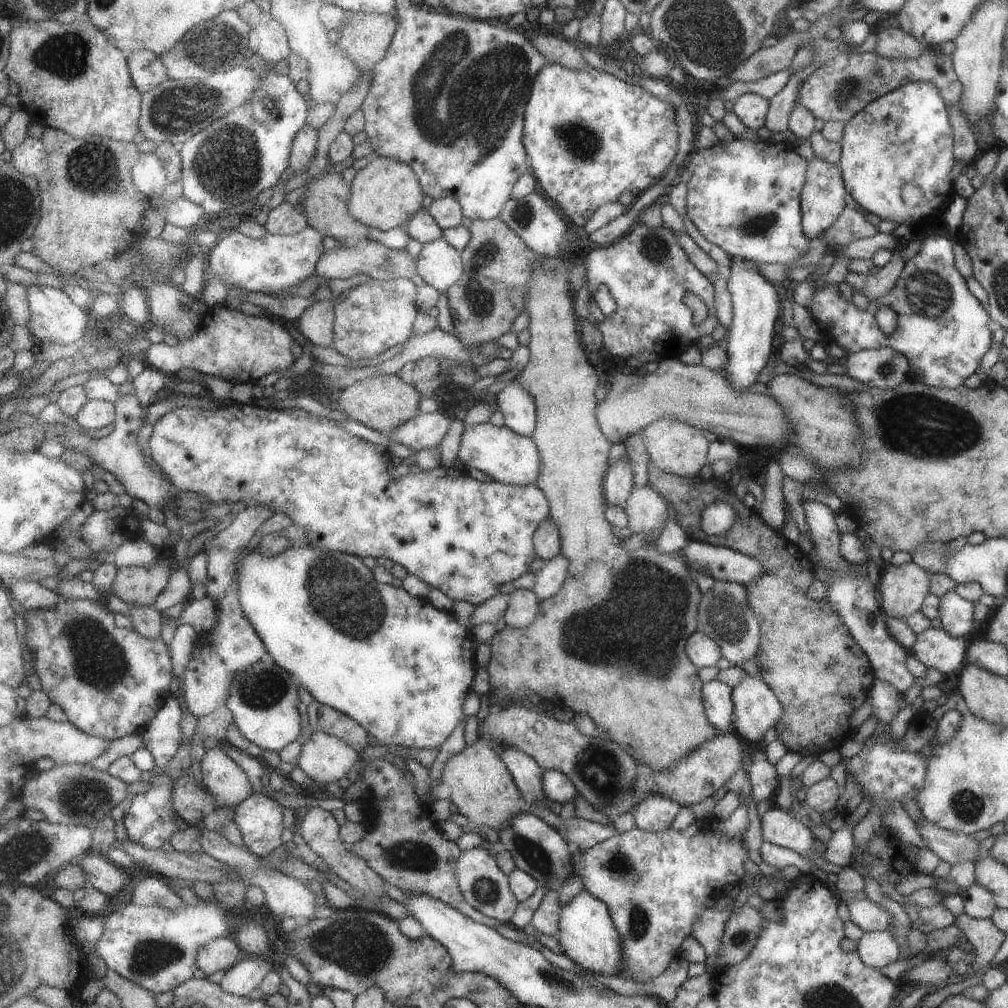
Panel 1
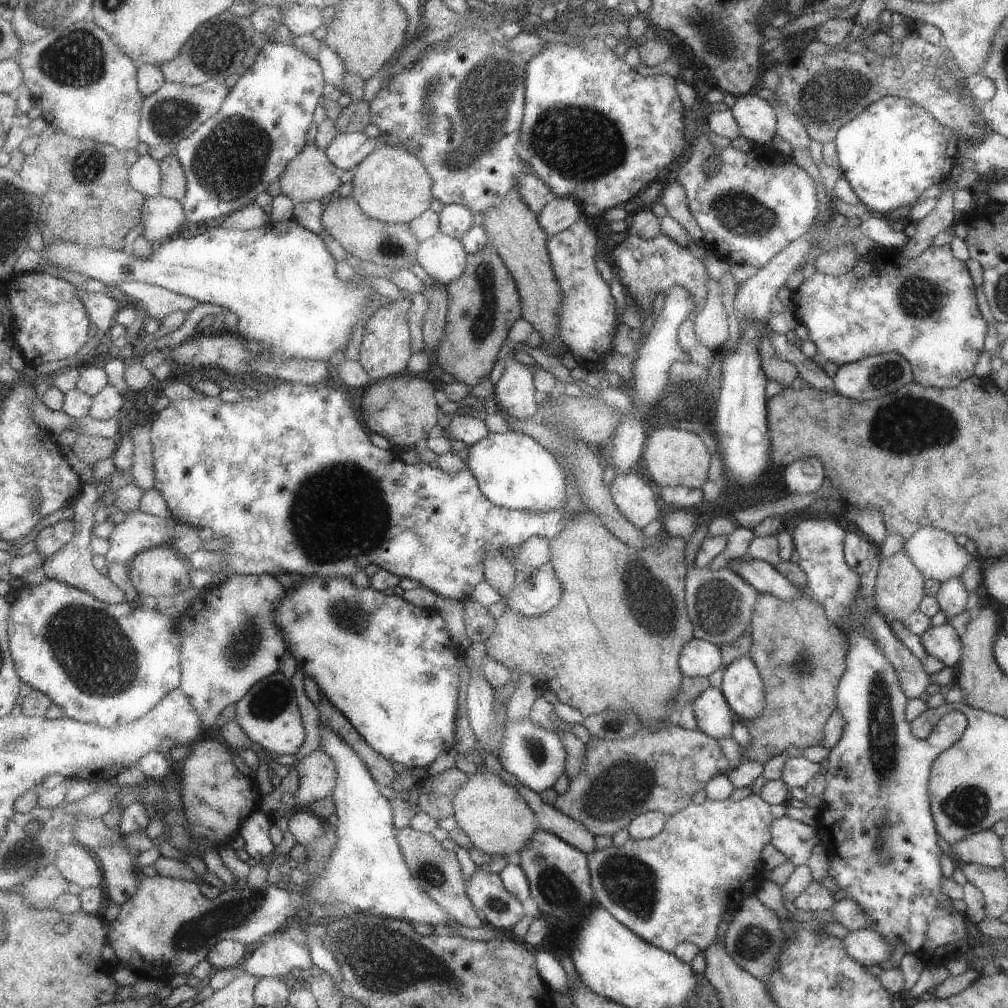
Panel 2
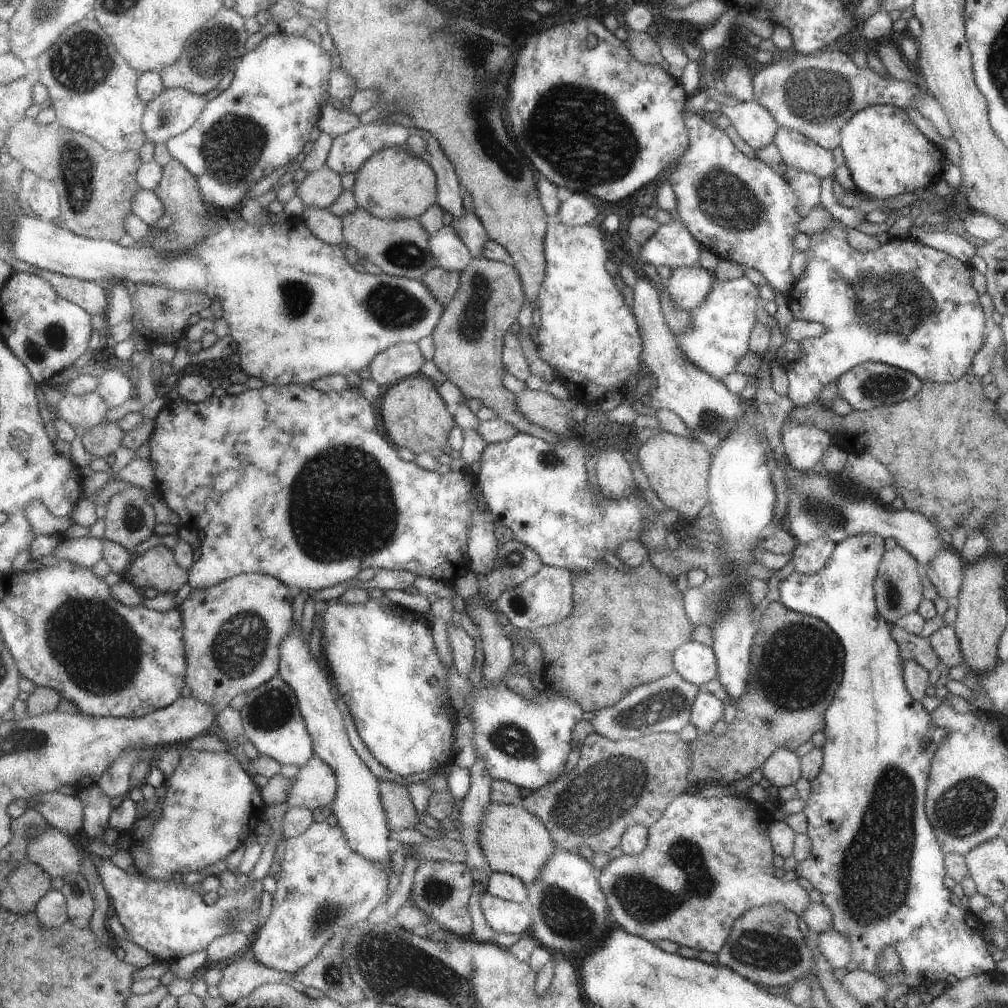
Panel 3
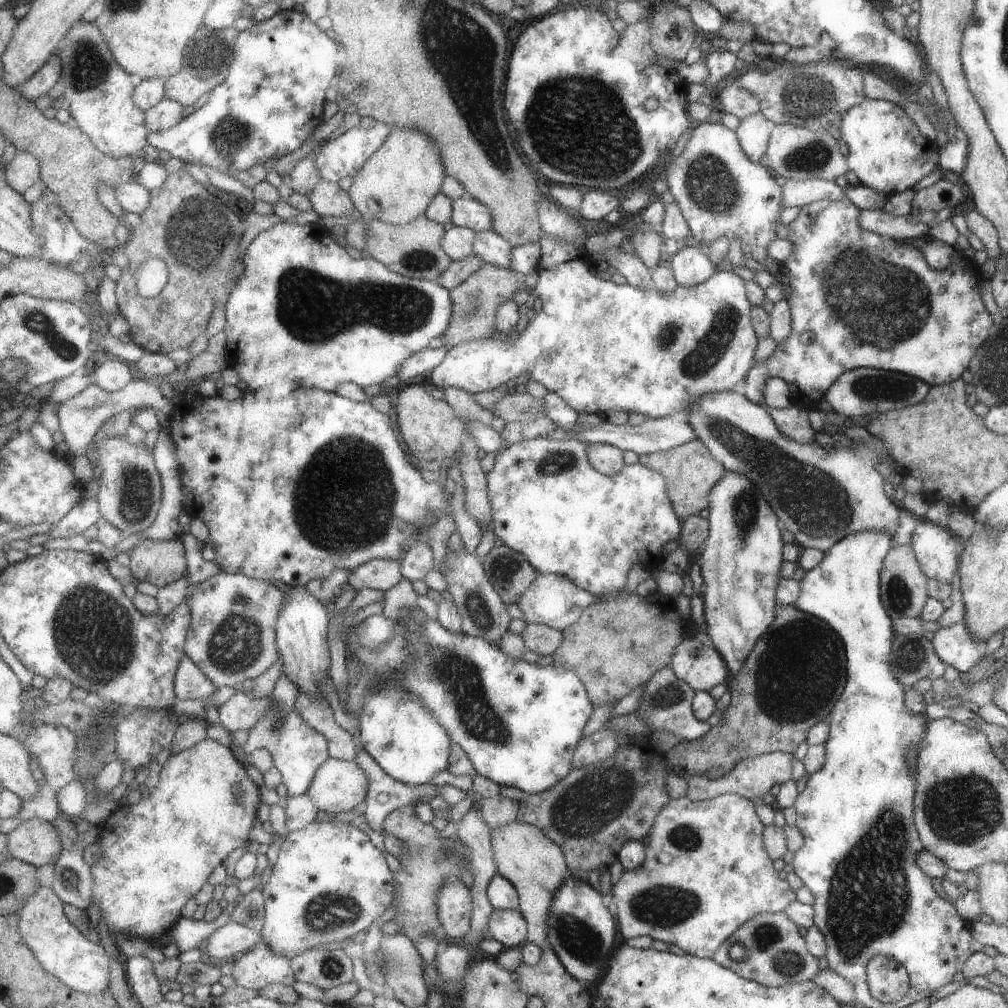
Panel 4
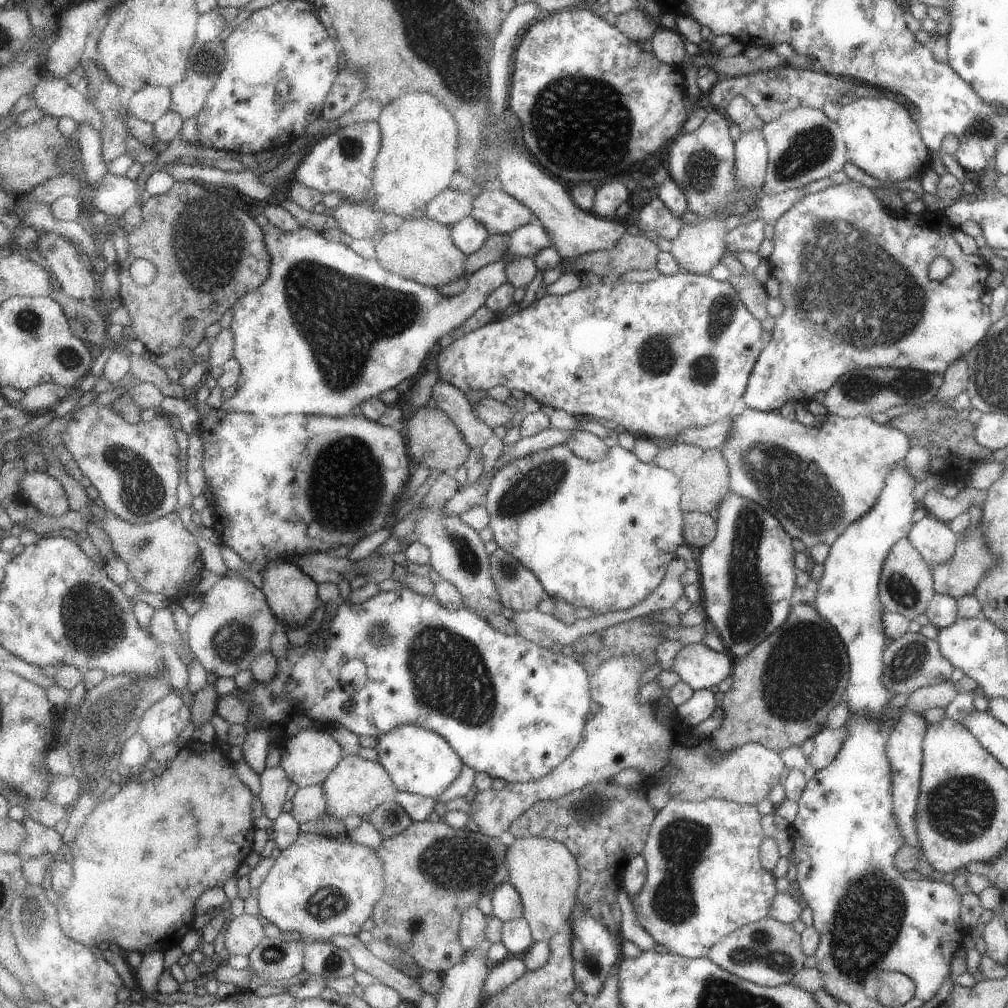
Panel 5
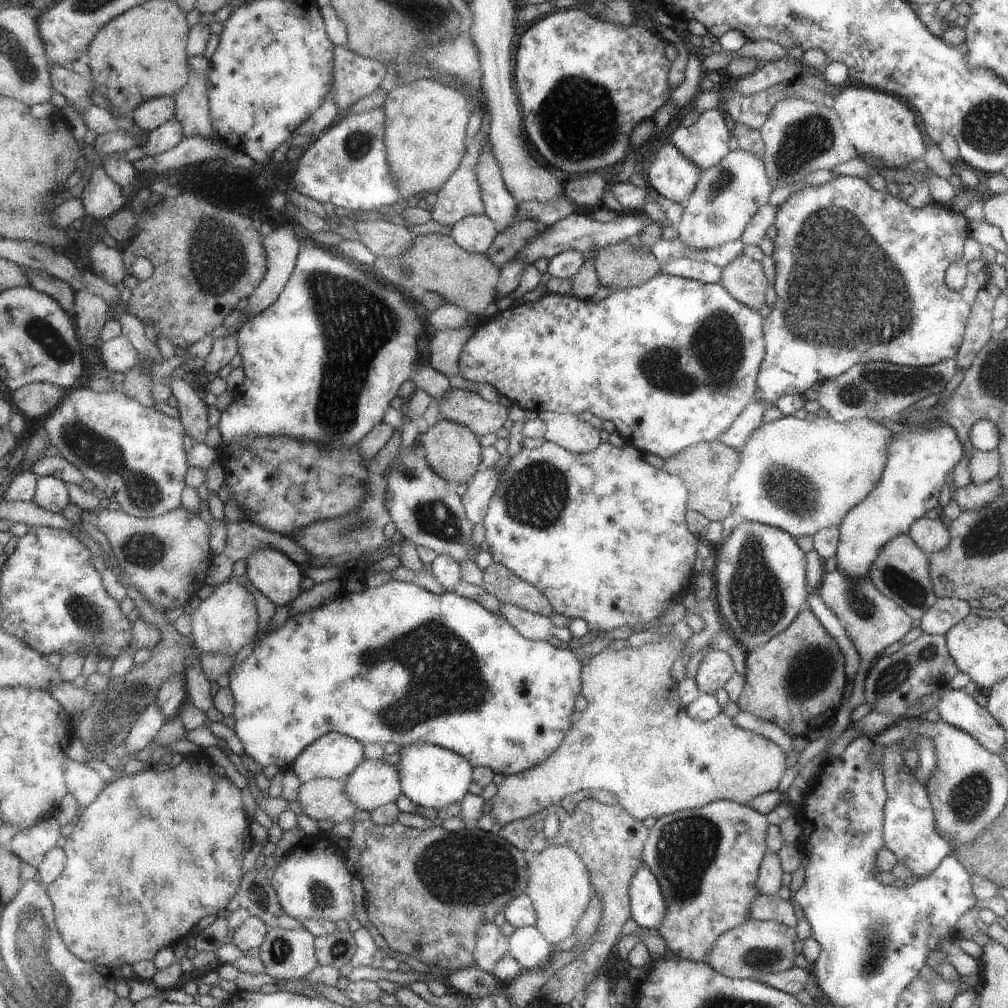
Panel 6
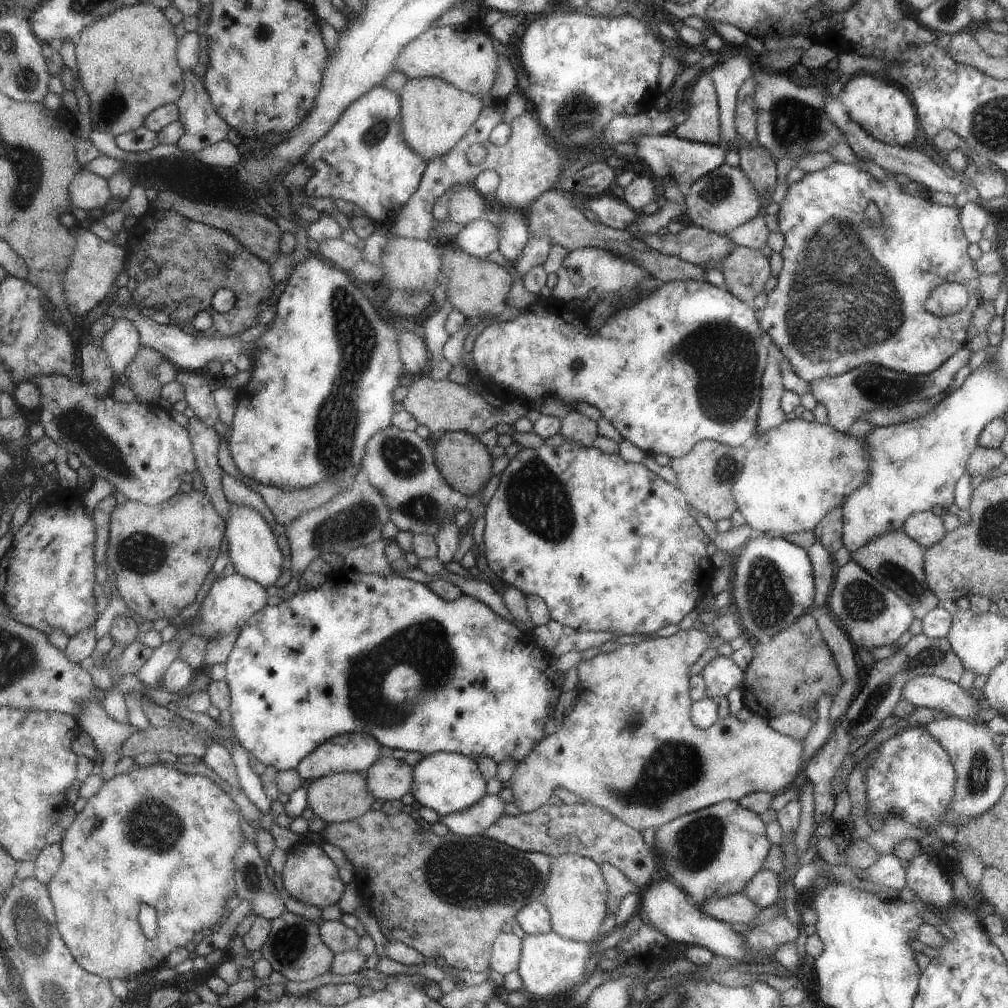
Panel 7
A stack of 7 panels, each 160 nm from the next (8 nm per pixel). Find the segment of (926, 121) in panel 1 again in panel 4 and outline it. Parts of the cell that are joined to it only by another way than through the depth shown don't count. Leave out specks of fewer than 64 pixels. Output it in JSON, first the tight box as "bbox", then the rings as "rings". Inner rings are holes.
{"bbox":[836,99,938,196],"rings":[[[864,99],[845,110],[836,126],[837,136],[847,146],[848,170],[855,174],[858,183],[887,196],[912,189],[920,179],[938,169],[935,144],[922,138],[902,108],[891,102]]]}

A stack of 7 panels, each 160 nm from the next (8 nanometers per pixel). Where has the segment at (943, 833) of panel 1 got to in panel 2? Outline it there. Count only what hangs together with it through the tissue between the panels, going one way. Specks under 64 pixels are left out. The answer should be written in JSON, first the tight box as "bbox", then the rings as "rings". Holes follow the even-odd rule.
{"bbox":[948,829,1005,868],"rings":[[[990,829],[974,832],[948,845],[955,861],[971,862],[991,868],[1002,868],[1003,866],[1005,858],[1001,854],[1000,846],[1000,837]]]}

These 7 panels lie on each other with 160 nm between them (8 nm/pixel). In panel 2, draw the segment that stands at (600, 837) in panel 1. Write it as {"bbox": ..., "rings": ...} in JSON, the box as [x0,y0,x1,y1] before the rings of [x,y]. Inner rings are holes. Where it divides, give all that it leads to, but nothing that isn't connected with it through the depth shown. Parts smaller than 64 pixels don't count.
{"bbox":[515,784,595,854],"rings":[[[521,784],[521,788],[515,787],[521,796],[536,811],[539,821],[539,828],[551,831],[564,840],[571,843],[573,847],[582,850],[588,854],[595,850],[595,833],[579,822],[576,818],[569,816],[566,812],[559,810],[553,805],[545,804],[541,800],[541,794],[525,785]]]}

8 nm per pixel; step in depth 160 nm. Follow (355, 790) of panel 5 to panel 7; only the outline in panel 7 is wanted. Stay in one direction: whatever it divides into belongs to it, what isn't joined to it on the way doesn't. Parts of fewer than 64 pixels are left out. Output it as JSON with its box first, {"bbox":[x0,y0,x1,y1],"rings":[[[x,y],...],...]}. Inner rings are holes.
{"bbox":[365,757,415,803],"rings":[[[381,757],[376,765],[365,772],[367,788],[378,803],[402,800],[413,790],[415,766],[392,758]]]}

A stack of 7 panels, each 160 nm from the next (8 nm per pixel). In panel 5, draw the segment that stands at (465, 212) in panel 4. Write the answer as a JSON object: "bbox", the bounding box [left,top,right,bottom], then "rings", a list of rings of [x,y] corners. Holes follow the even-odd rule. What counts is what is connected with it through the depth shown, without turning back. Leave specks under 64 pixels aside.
{"bbox":[471,191,538,235],"rings":[[[502,191],[479,192],[471,215],[481,220],[491,235],[512,235],[519,228],[538,222],[531,208]]]}

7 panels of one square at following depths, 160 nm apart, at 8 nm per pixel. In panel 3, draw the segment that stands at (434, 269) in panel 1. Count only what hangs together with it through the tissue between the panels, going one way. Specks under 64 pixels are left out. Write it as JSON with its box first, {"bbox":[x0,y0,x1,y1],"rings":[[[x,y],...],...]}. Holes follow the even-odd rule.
{"bbox":[429,225,474,271],"rings":[[[445,225],[439,232],[432,234],[429,248],[436,258],[436,266],[448,271],[464,271],[474,257],[472,250],[469,250],[464,240],[450,225]]]}

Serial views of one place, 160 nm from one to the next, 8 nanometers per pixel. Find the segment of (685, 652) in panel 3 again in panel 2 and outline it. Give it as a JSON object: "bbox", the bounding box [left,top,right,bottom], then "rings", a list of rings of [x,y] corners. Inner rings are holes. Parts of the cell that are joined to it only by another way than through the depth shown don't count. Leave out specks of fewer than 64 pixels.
{"bbox":[679,638,721,678],"rings":[[[692,638],[679,652],[679,669],[683,676],[706,678],[721,668],[718,646]]]}

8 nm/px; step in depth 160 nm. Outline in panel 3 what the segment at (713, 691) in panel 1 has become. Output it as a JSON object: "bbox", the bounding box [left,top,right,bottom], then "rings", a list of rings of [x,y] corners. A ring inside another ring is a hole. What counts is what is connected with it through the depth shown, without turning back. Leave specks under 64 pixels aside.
{"bbox":[690,690,723,735],"rings":[[[701,690],[695,695],[690,706],[690,723],[701,728],[705,735],[710,734],[710,728],[722,718],[723,703],[711,693]]]}

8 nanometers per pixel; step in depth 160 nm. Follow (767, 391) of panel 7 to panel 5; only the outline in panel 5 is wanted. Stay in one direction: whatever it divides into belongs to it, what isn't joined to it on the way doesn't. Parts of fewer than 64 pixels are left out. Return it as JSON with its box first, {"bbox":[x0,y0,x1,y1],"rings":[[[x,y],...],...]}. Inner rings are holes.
{"bbox":[676,411,739,449],"rings":[[[739,411],[732,412],[730,416],[722,421],[715,422],[713,425],[685,430],[685,434],[681,434],[681,438],[676,438],[676,443],[693,444],[703,449],[720,449],[729,440],[727,436],[731,434],[729,430],[733,428],[731,424],[735,422],[733,418],[737,414],[739,414]]]}

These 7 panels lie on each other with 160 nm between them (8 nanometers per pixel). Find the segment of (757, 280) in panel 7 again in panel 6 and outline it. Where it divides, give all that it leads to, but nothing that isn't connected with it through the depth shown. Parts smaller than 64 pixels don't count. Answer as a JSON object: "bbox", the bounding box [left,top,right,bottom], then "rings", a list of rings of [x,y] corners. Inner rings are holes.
{"bbox":[718,253,767,311],"rings":[[[742,253],[721,268],[718,284],[740,304],[759,311],[764,304],[767,280],[760,262]]]}

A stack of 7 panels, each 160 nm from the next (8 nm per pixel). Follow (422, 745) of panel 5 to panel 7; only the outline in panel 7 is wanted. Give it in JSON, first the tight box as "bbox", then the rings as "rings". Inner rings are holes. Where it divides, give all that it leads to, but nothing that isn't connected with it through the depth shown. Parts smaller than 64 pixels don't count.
{"bbox":[411,752,488,815],"rings":[[[437,752],[425,755],[419,764],[415,765],[416,777],[413,778],[411,793],[422,807],[428,807],[441,815],[455,814],[463,810],[472,809],[487,796],[488,780],[481,774],[479,762],[468,758],[466,755],[453,752]]]}

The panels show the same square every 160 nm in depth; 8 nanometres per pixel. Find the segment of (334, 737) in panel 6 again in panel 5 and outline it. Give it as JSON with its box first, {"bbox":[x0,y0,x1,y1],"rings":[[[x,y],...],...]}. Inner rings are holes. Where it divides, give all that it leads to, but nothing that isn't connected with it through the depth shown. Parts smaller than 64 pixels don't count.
{"bbox":[281,728,344,788],"rings":[[[308,728],[293,734],[293,738],[287,738],[284,742],[283,760],[281,765],[287,772],[287,776],[300,788],[315,784],[325,784],[329,774],[344,761],[344,750],[339,746],[339,742],[324,729]]]}

